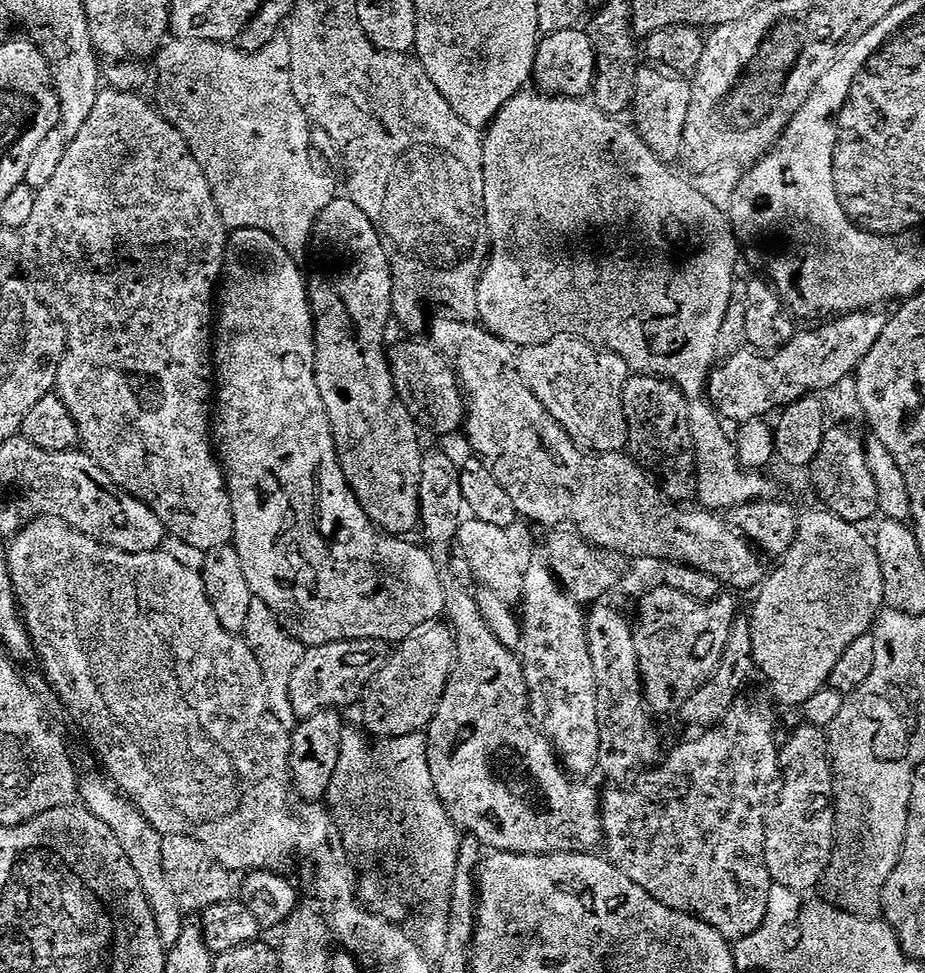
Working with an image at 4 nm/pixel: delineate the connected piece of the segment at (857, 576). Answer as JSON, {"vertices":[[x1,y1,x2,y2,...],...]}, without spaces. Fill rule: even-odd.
{"vertices":[[826,508,802,512,798,518,796,540,791,544,787,554,781,557,781,560,777,563,779,564,778,568,773,573,771,571,767,575,757,593,759,595,758,600,752,610,752,618,748,620,755,667,760,674,762,672,766,676,775,698,782,704,796,706,796,708,801,707,817,693,817,690,825,687,829,674,833,672,834,666,837,665,838,659,841,658,842,654,846,652,846,648,850,646,851,642,865,635,873,627,876,617,885,605,885,578,881,570,879,551,874,544,870,544,861,530,863,529,859,525,840,518]]}

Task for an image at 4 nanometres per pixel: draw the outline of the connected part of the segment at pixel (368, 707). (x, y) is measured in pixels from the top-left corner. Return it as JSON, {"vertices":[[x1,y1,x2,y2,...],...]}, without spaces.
{"vertices":[[423,624,399,641,388,660,368,681,362,695,365,733,391,738,427,729,438,710,456,659,456,646,450,642,449,629,436,627]]}

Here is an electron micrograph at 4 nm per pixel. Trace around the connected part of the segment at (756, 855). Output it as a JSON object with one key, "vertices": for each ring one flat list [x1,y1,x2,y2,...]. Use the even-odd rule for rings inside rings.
{"vertices":[[739,698,719,724,697,736,697,740,678,745,669,756,667,753,659,766,641,771,629,788,608,786,612,788,602,792,602,844,608,847,607,859,659,904,671,912,694,916,722,934,724,940,735,942,762,926,773,885,764,861,764,843,768,795,773,795,782,772,776,716,764,700]]}

